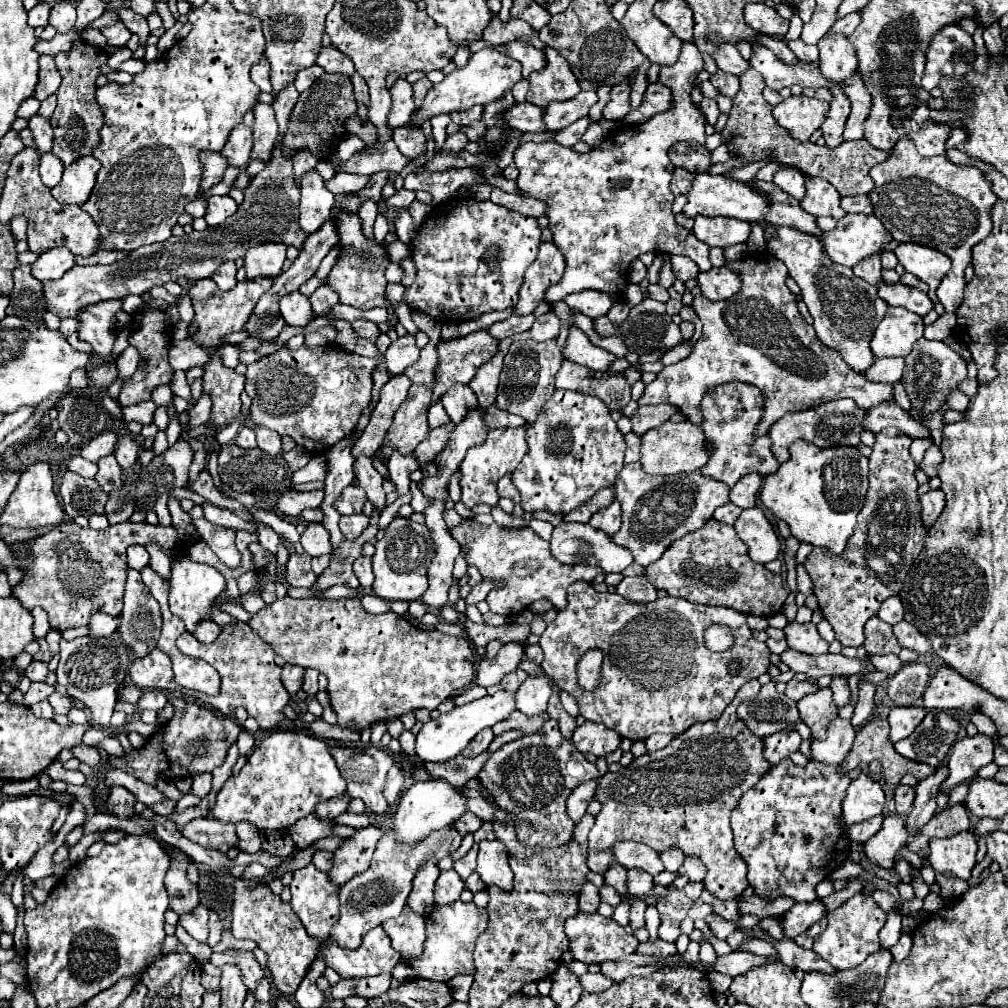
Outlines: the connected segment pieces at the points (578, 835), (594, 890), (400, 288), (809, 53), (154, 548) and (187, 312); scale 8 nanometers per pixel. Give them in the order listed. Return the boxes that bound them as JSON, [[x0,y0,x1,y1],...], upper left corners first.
[[572,813,594,843],[578,883,600,913],[386,283,404,305],[788,39,818,61],[146,545,170,581],[177,278,195,324]]

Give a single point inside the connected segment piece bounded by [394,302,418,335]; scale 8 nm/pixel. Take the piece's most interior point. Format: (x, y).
(402, 311)

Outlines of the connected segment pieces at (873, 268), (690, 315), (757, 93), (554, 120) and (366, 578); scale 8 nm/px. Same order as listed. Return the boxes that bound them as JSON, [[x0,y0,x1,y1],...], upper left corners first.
[[852,253,882,289],[679,305,702,348],[722,69,890,195],[544,91,598,131],[354,555,374,587]]

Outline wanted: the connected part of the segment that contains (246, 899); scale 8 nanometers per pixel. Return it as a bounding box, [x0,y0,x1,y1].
[230,879,320,995]

